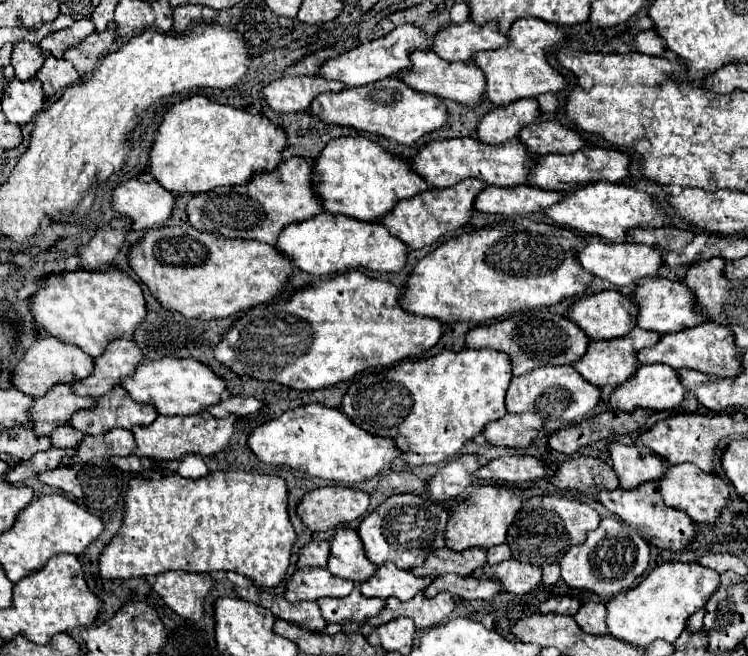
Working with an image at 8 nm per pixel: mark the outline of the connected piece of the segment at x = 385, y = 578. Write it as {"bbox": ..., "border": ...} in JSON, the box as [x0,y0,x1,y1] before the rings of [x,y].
{"bbox":[360,564,432,600],"border":[[[396,564],[378,566],[376,574],[360,584],[360,594],[368,598],[400,598],[410,600],[432,582],[430,576],[418,578],[408,570],[396,568]]]}

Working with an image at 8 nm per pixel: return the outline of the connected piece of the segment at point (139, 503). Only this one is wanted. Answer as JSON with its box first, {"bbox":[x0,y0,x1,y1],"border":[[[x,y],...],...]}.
{"bbox":[98,471,296,588],"border":[[[215,471],[202,478],[182,478],[174,472],[160,480],[132,478],[124,498],[124,520],[118,534],[98,558],[104,579],[147,577],[168,572],[212,572],[232,570],[250,578],[256,586],[272,588],[284,578],[296,532],[288,518],[288,492],[280,476],[244,471]]]}

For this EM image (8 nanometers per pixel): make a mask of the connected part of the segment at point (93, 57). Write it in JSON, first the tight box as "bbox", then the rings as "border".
{"bbox":[64,24,114,74],"border":[[[110,24],[104,32],[94,32],[92,36],[84,38],[78,46],[72,46],[64,52],[64,58],[74,64],[78,74],[90,74],[100,60],[108,54],[108,46],[114,42],[114,24]]]}

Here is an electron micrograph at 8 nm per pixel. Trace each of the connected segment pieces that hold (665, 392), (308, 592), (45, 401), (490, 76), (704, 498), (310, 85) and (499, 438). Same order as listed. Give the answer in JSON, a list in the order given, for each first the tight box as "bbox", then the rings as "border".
[{"bbox":[610,364,684,412],"border":[[[652,364],[652,366],[640,366],[636,370],[636,376],[632,380],[626,380],[624,384],[616,386],[610,394],[610,406],[622,412],[632,412],[636,408],[650,408],[650,410],[674,410],[684,400],[684,386],[676,374],[674,368],[666,364]]]},{"bbox":[284,568,354,602],"border":[[[306,568],[296,570],[284,590],[284,598],[290,602],[298,600],[318,600],[324,596],[344,598],[352,592],[354,582],[332,576],[326,568]]]},{"bbox":[30,384,96,436],"border":[[[56,384],[56,388],[46,392],[46,396],[34,400],[30,422],[38,436],[50,436],[54,428],[64,426],[76,410],[84,408],[96,408],[96,400],[76,396],[68,384]]]},{"bbox":[472,18,568,106],"border":[[[520,18],[512,24],[506,36],[510,42],[504,48],[476,52],[476,56],[472,58],[472,62],[486,76],[486,90],[482,98],[490,100],[496,106],[506,106],[520,98],[532,98],[544,92],[560,92],[568,88],[566,78],[558,74],[558,70],[554,70],[546,58],[546,50],[558,46],[566,38],[566,34],[558,26],[538,18]]]},{"bbox":[660,464,730,524],"border":[[[694,464],[670,466],[666,470],[666,474],[660,478],[660,494],[662,494],[662,498],[664,498],[664,502],[668,506],[684,510],[688,516],[692,516],[692,520],[696,524],[714,522],[720,516],[722,508],[730,502],[730,488],[728,488],[728,484],[722,482],[714,474],[700,472],[700,468],[696,468]]]},{"bbox":[262,76,346,114],"border":[[[298,76],[298,78],[280,78],[270,82],[262,90],[262,96],[274,112],[282,114],[282,112],[308,110],[308,104],[324,90],[336,92],[342,88],[346,86],[340,82],[324,80],[320,76]]]},{"bbox":[484,412,542,450],"border":[[[522,412],[522,414],[504,414],[500,420],[494,420],[484,428],[484,436],[494,446],[506,446],[524,450],[534,442],[538,436],[538,430],[542,428],[542,418],[534,412]]]}]

